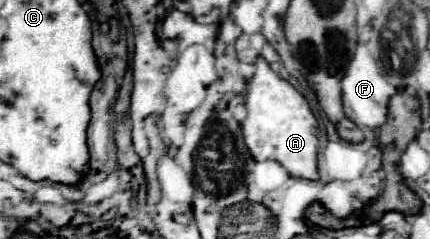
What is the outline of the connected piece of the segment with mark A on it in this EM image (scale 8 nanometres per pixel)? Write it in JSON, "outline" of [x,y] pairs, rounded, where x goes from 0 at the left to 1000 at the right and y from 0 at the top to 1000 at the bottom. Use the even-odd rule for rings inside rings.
{"outline":[[[605,234],[595,251],[595,301],[572,360],[572,460],[577,485],[563,510],[567,594],[595,669],[642,669],[674,736],[740,753],[735,644],[740,644],[740,510],[712,427],[712,410],[660,326],[651,326],[623,259]]]}

